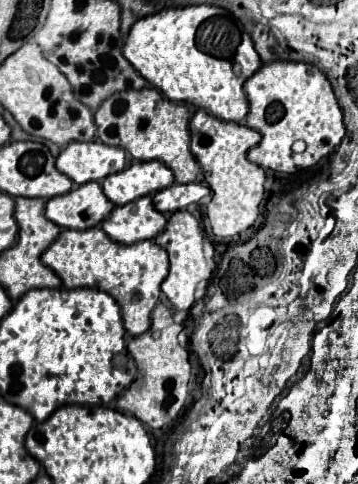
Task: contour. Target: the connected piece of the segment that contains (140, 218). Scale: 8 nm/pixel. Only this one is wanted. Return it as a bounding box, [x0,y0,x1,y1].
[101,198,165,244]

